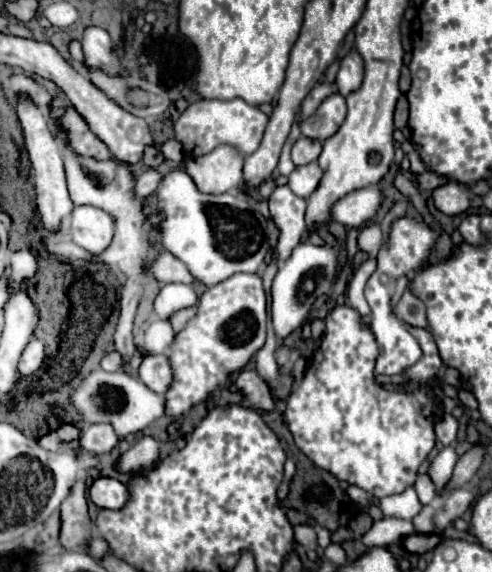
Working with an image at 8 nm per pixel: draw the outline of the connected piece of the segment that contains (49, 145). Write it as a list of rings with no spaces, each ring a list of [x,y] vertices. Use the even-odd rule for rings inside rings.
[[[32,100],[18,102],[18,118],[24,128],[24,138],[26,138],[26,150],[32,162],[32,176],[34,176],[34,188],[36,188],[36,204],[38,204],[38,216],[50,234],[56,234],[64,226],[64,218],[70,216],[72,212],[72,200],[68,196],[68,186],[66,186],[66,176],[64,176],[64,164],[62,164],[62,148],[54,134],[50,132],[46,116],[40,112],[40,108],[34,106]]]

